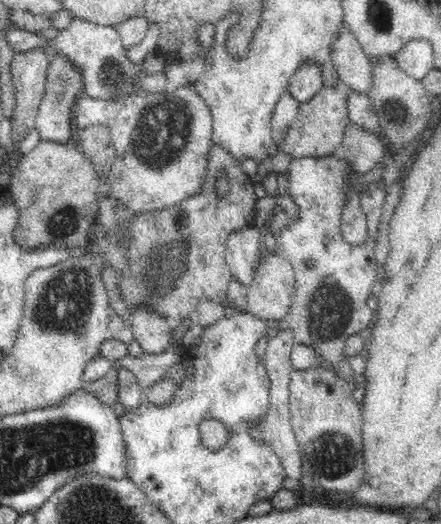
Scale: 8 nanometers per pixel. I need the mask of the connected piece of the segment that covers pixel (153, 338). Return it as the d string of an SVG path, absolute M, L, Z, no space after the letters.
M137 306L131 310L131 323L135 341L149 355L161 353L172 344L173 324L159 316L159 312Z

